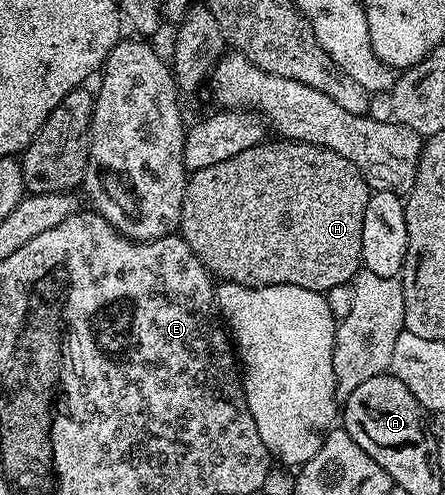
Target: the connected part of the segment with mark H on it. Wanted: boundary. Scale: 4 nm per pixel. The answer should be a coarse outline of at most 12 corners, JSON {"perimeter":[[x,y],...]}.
{"perimeter":[[274,140],[191,173],[178,232],[208,274],[330,294],[373,190]]}

